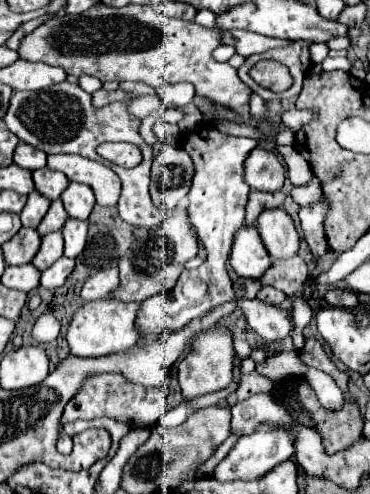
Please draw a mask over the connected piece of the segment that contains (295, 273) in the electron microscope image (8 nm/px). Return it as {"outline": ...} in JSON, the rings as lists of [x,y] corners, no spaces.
{"outline":[[[295,255],[291,259],[283,259],[283,261],[275,261],[269,269],[267,275],[263,275],[263,279],[255,279],[255,281],[247,281],[245,289],[235,289],[235,293],[239,297],[255,297],[259,287],[263,285],[271,285],[279,291],[283,291],[287,297],[295,297],[303,291],[303,285],[309,281],[309,269],[307,263]]]}

